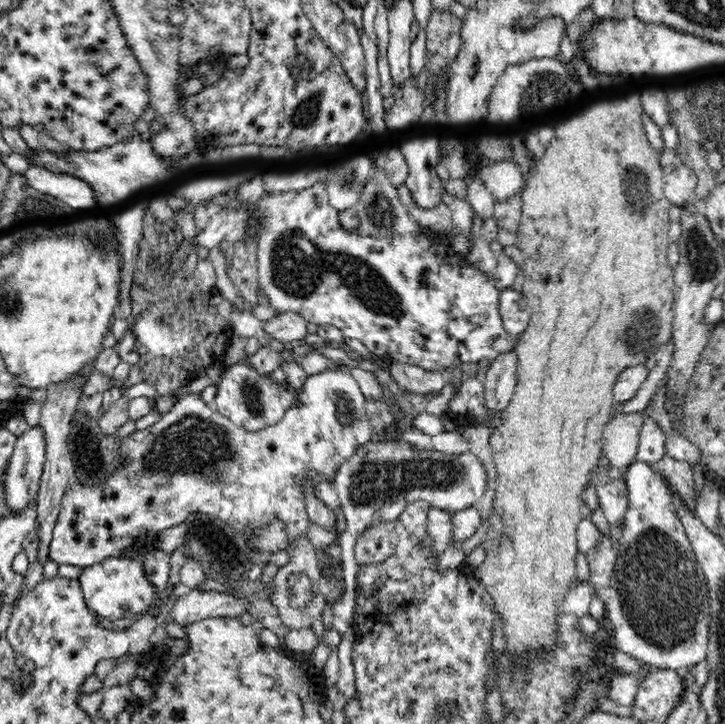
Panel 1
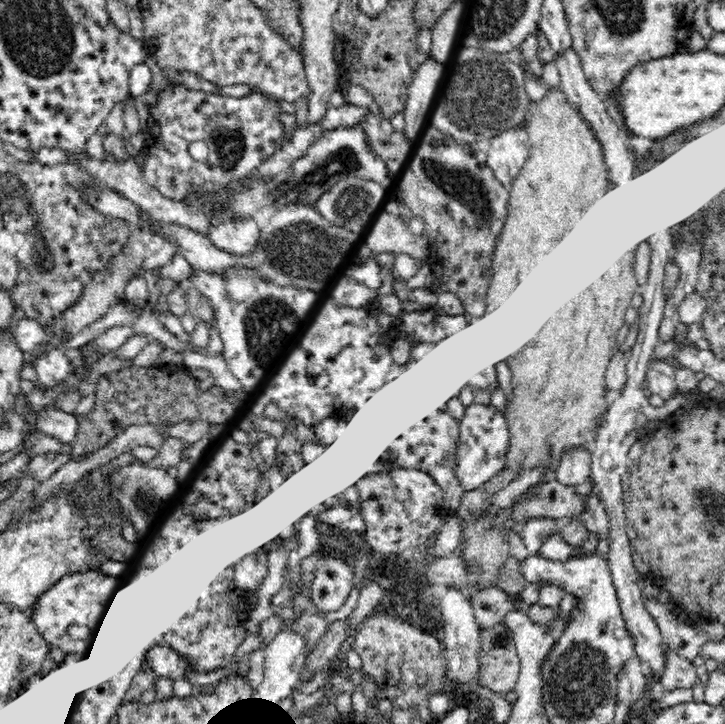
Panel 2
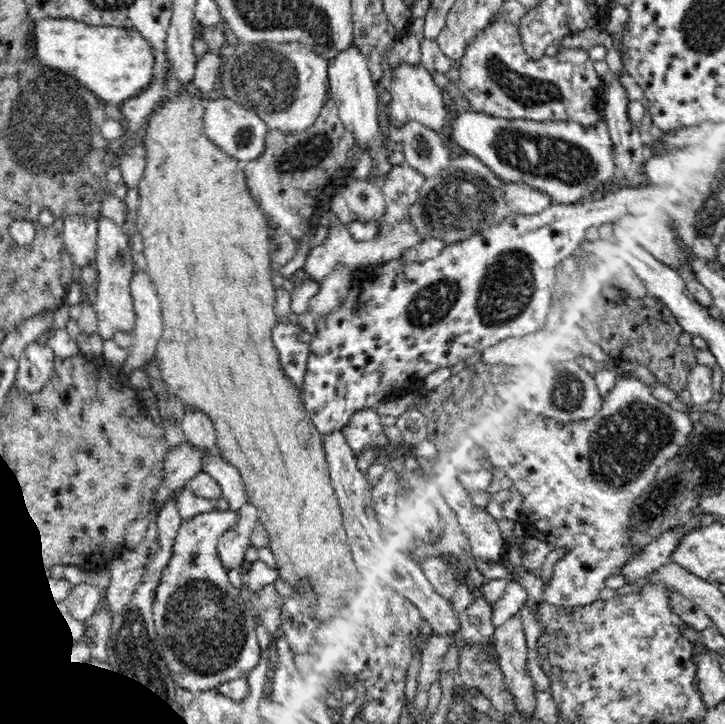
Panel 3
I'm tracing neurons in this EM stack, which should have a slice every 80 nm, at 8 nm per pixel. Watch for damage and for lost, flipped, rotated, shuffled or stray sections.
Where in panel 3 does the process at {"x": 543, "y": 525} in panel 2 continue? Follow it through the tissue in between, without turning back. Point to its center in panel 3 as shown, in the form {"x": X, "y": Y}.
{"x": 233, "y": 490}

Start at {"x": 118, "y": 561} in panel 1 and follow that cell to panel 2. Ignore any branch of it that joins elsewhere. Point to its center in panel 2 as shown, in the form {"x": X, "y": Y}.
{"x": 76, "y": 614}

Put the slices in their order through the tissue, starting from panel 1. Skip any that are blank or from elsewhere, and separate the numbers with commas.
1, 3, 2

